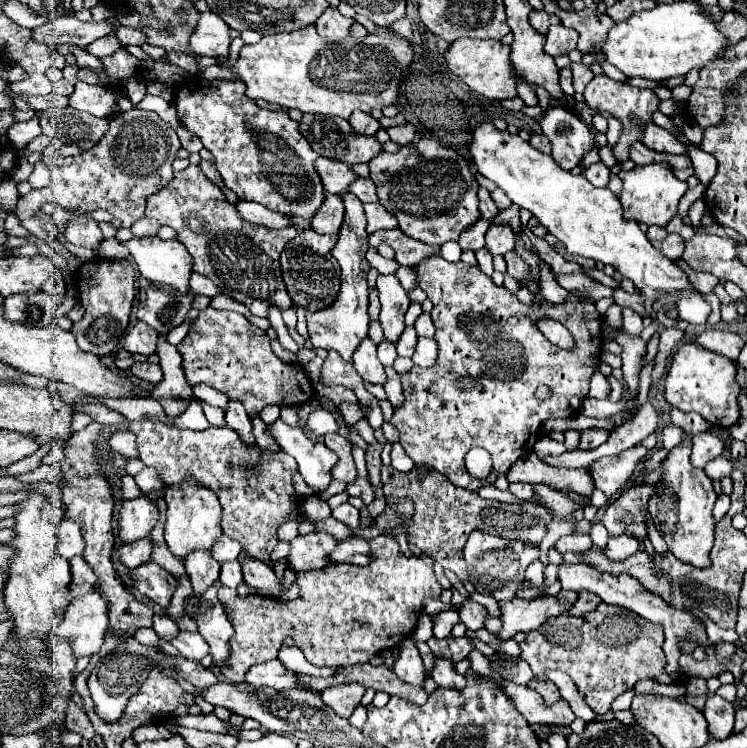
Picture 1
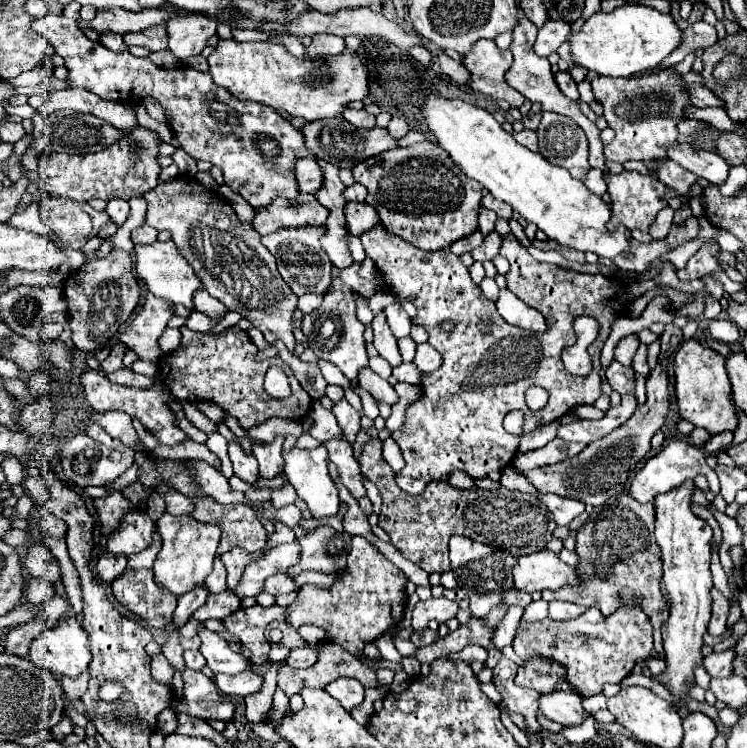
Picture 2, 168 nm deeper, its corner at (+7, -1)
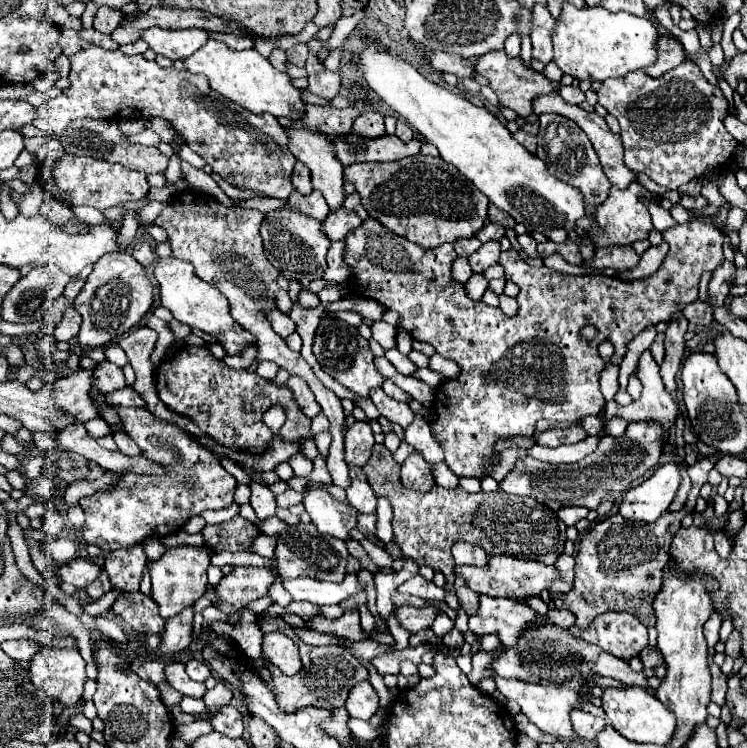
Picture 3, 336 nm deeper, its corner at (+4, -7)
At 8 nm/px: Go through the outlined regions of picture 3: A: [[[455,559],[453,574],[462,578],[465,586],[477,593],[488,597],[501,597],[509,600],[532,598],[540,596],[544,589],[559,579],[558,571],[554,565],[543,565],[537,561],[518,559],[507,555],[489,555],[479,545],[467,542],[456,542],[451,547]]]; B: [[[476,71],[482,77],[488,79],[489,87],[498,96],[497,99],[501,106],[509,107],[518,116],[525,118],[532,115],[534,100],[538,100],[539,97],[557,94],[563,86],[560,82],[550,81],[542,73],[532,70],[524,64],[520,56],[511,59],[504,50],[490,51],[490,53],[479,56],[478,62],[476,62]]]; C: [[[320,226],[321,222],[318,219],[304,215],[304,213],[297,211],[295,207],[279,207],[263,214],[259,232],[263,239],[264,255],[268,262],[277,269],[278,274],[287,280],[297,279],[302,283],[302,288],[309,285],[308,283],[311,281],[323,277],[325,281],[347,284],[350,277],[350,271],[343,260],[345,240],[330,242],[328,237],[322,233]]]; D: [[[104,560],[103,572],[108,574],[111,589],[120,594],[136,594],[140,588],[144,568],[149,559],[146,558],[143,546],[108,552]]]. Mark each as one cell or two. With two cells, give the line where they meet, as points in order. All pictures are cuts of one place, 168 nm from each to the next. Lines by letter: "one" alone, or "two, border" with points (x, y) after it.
A: two, border (487, 554), (486, 561), (481, 567), (471, 564), (456, 565)
B: one
C: two, border (331, 242), (326, 254), (324, 276)
D: one

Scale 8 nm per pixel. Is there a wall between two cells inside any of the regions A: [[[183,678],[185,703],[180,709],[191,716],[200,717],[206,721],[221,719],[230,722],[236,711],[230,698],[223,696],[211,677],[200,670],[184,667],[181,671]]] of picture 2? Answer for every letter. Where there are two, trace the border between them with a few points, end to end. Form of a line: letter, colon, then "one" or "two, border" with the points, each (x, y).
A: one

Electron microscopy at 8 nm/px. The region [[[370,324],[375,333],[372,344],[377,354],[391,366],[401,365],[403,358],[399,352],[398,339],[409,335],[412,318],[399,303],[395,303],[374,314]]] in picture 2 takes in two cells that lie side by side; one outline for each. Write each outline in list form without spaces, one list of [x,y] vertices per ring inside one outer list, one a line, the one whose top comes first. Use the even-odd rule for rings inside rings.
[[[399,303],[385,307],[382,312],[385,312],[387,324],[393,330],[397,340],[409,335],[412,318],[409,317]]]
[[[378,312],[374,314],[371,327],[374,331],[373,346],[380,357],[386,359],[391,366],[401,365],[403,358],[401,358],[398,340],[395,338],[393,330],[387,324],[387,317],[385,312]]]

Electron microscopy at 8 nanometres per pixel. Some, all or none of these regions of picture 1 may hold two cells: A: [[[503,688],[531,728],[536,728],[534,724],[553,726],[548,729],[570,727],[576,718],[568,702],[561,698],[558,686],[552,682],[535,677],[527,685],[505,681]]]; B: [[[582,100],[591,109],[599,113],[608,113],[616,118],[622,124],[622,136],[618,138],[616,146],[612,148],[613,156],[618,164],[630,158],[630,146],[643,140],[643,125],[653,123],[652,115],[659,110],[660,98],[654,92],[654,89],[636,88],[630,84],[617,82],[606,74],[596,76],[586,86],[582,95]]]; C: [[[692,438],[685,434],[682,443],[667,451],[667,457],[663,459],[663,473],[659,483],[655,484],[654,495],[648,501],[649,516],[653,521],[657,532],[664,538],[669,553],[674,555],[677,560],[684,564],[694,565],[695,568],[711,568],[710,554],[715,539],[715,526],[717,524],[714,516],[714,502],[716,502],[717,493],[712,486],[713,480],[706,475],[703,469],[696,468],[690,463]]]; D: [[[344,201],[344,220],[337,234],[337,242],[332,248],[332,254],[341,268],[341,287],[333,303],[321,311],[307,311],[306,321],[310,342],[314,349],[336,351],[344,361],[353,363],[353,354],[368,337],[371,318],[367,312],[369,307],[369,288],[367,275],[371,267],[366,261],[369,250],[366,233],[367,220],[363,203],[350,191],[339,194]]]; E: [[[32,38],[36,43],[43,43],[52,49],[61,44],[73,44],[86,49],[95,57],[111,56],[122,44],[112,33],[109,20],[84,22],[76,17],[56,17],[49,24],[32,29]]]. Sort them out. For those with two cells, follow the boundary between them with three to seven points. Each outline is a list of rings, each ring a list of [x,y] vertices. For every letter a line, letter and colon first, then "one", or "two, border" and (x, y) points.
A: two, border (527, 684), (537, 691), (548, 703), (554, 703), (560, 696)
B: one
C: one
D: one
E: two, border (113, 33), (94, 39), (84, 48)

